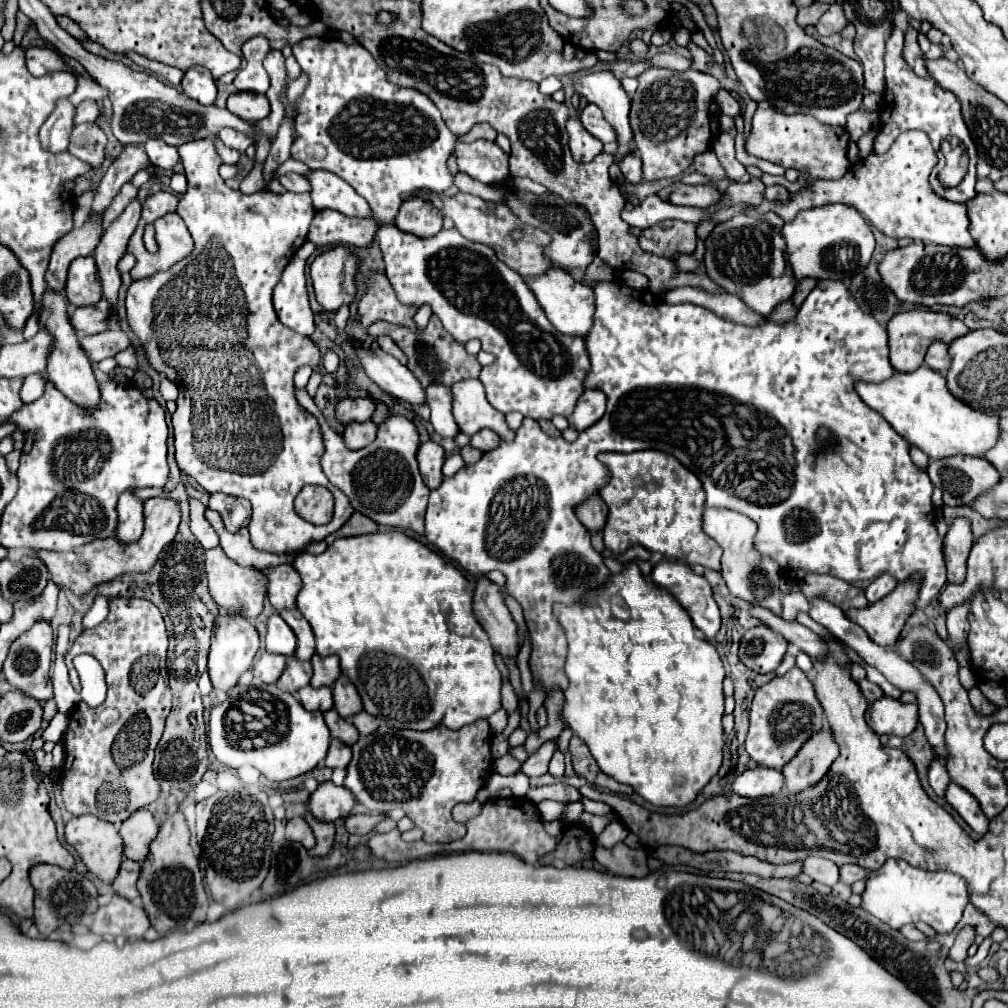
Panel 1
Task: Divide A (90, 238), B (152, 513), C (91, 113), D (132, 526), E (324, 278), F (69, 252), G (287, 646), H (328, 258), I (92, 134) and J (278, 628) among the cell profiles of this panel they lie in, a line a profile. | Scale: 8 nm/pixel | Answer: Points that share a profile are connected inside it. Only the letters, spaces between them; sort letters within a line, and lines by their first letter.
A F
B
C
D
E H
G J
I

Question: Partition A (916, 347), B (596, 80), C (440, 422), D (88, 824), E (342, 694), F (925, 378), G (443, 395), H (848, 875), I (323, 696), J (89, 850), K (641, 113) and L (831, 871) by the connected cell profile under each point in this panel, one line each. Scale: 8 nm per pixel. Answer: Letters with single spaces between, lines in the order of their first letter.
A
B
C G
D J
E
F
H
I
K
L

